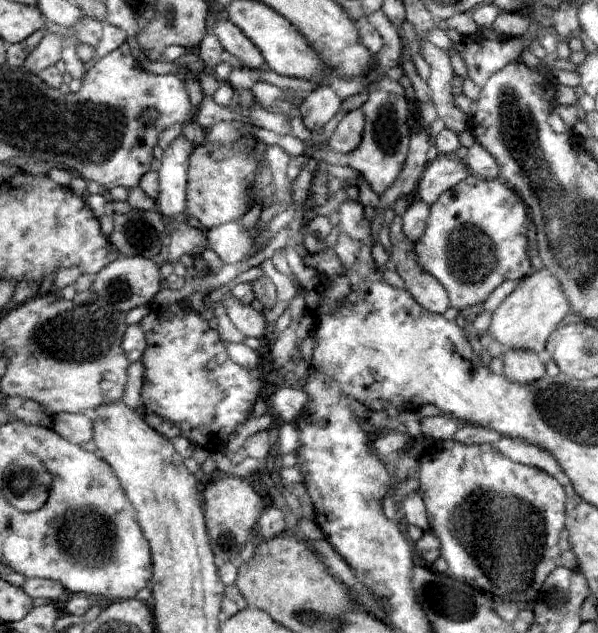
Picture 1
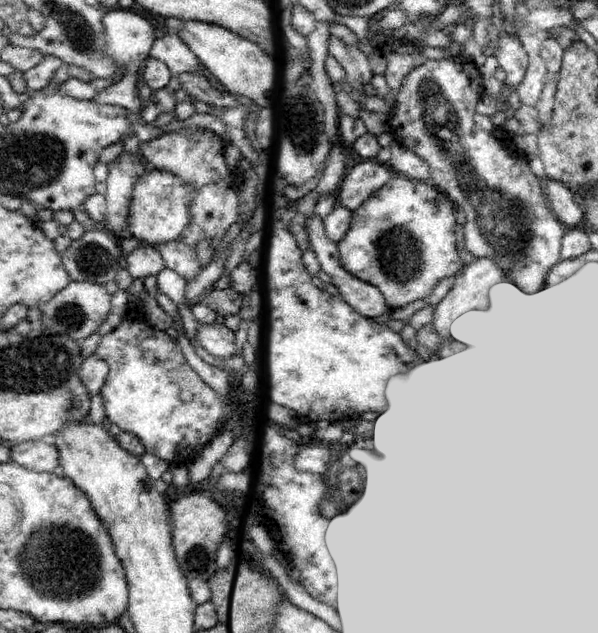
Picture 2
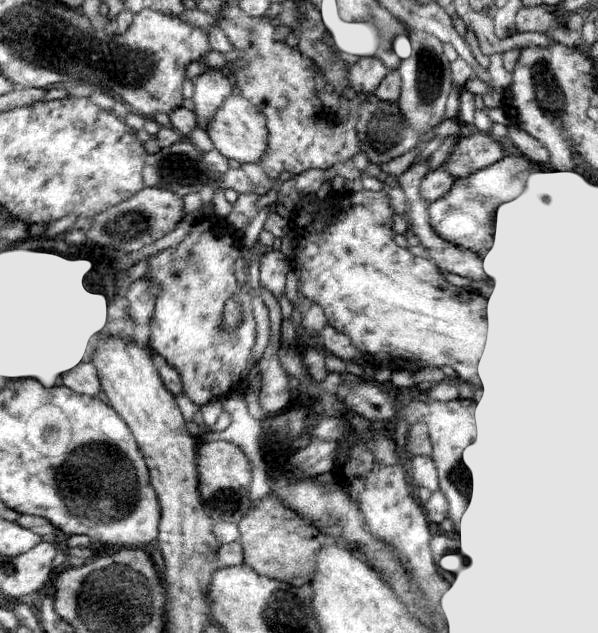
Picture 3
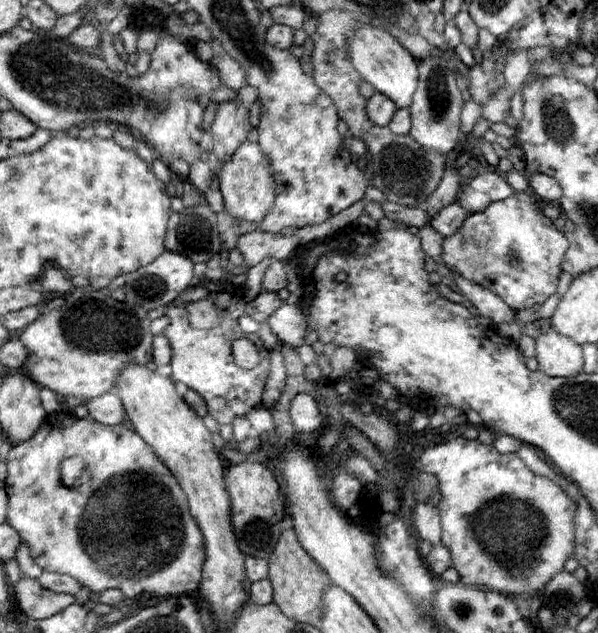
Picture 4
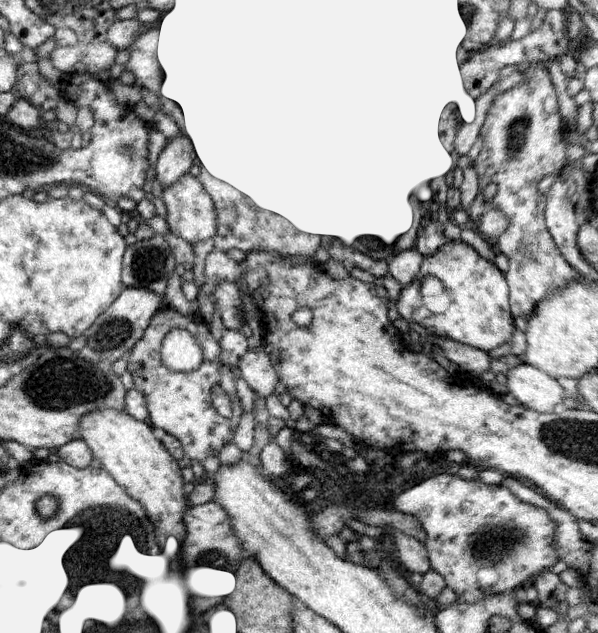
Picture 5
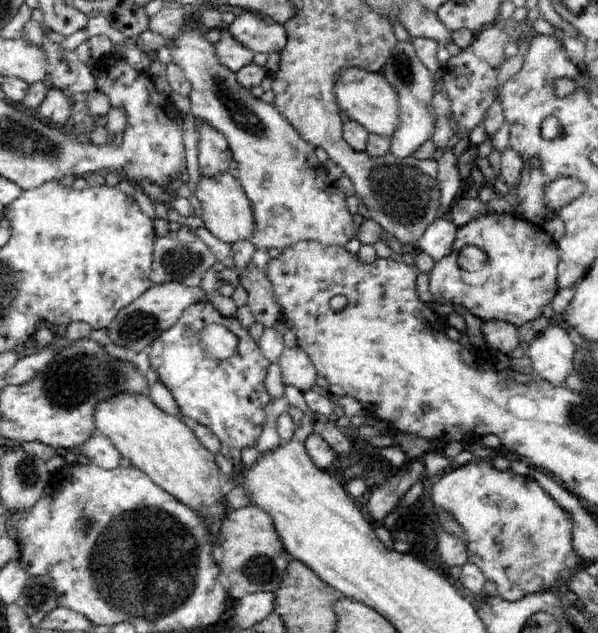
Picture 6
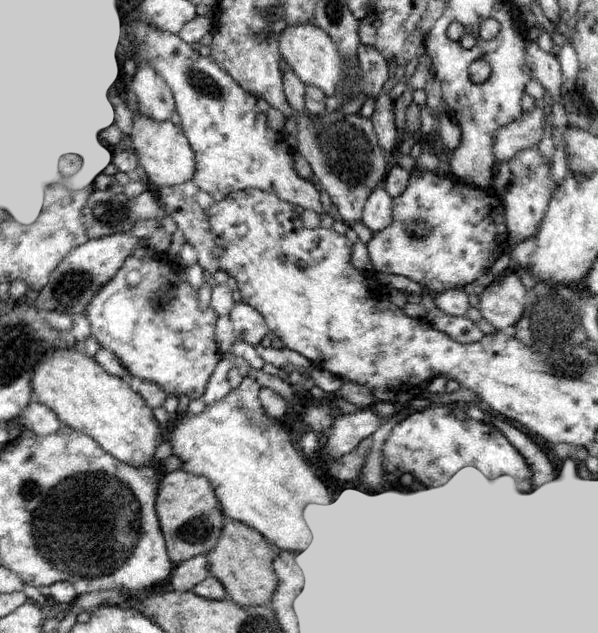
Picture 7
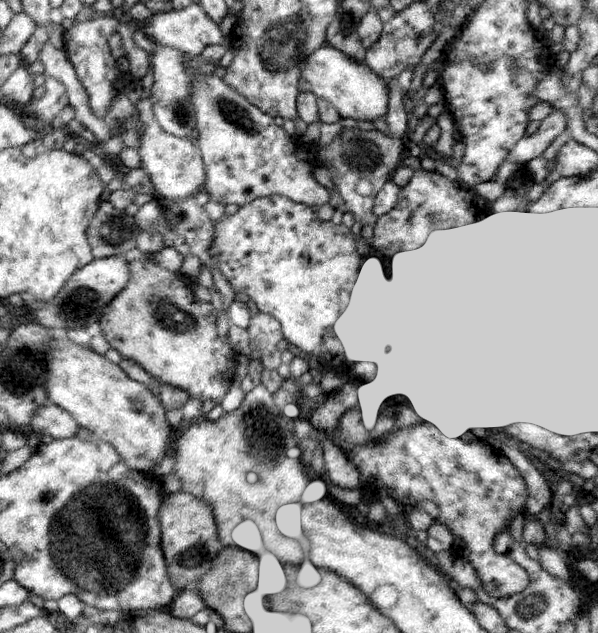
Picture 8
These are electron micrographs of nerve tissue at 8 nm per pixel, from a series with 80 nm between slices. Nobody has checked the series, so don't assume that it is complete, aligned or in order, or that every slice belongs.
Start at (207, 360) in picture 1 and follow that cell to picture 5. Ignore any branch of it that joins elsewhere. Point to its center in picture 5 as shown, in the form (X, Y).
(179, 403)

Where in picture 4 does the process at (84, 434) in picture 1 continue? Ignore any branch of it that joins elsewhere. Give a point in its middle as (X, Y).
(109, 409)

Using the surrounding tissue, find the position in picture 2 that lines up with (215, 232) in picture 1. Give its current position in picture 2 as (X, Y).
(168, 252)

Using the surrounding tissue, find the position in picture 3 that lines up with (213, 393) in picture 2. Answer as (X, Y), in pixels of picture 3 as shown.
(257, 328)

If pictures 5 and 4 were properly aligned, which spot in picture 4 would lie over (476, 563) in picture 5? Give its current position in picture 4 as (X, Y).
(486, 547)

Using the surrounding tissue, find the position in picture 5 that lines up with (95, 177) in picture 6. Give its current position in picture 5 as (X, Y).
(64, 186)

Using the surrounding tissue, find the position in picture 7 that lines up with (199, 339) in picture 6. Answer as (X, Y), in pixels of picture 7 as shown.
(141, 293)

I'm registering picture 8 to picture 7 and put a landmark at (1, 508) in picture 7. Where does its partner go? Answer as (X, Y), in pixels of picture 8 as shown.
(15, 517)

